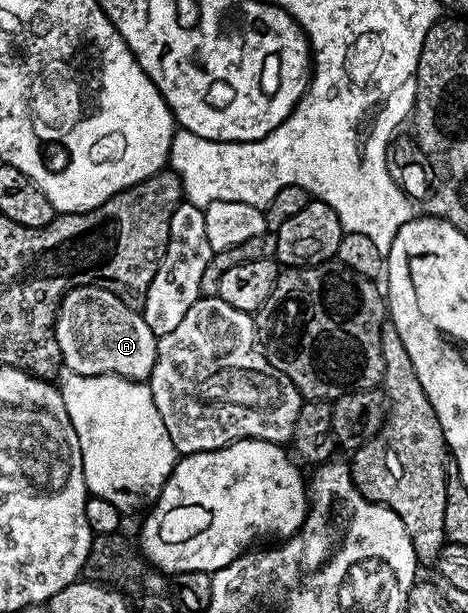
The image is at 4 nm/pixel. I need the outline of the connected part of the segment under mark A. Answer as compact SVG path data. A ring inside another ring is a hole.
M78 284L64 293L56 310L56 341L63 367L83 376L124 376L127 380L144 382L154 370L157 337L137 309L126 306L110 290L98 284Z

